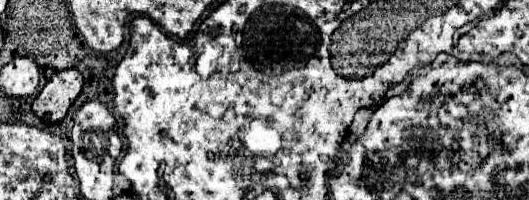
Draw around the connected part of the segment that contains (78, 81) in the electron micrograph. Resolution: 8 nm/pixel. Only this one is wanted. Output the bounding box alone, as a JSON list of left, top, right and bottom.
[32,69,84,123]

